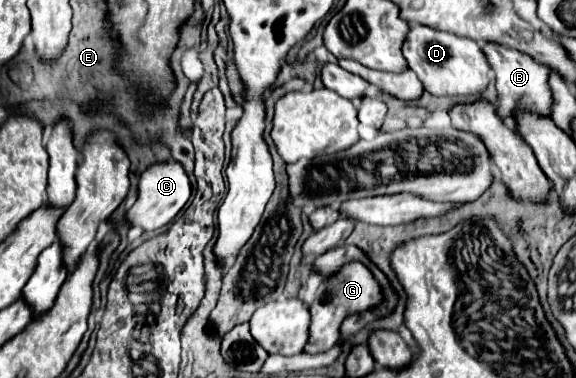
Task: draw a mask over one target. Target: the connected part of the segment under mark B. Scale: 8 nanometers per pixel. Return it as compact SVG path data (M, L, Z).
M484 43L482 47L494 75L496 75L496 89L500 95L500 109L498 115L502 115L502 119L506 119L512 127L514 127L514 119L512 119L512 111L514 107L526 107L530 111L542 111L542 115L550 115L550 103L552 103L552 95L550 95L550 87L548 87L548 67L542 63L536 63L530 55L512 49L508 45L502 43Z

